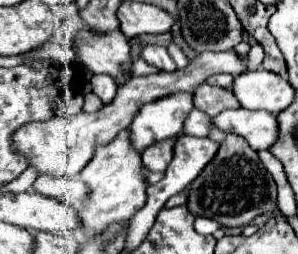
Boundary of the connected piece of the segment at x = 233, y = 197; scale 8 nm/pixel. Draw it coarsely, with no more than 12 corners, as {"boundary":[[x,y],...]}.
{"boundary":[[217,130],[189,210],[243,228],[279,210],[277,184],[241,136]]}

